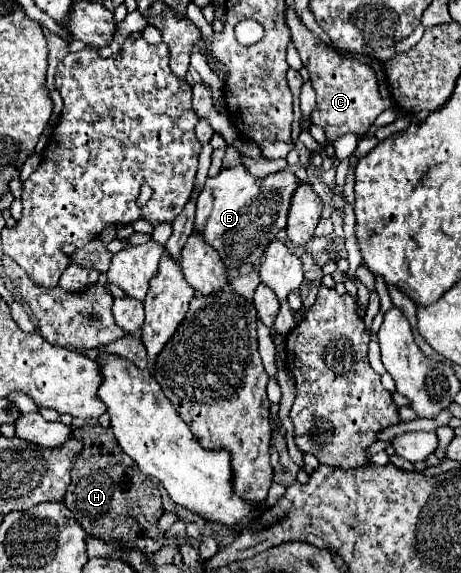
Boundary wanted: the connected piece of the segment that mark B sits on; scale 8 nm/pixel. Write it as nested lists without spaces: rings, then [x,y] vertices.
[[[245,165],[221,169],[219,175],[207,177],[195,215],[195,231],[219,251],[227,271],[239,269],[243,263],[257,263],[267,245],[285,229],[287,213],[299,181],[291,169],[283,169],[265,177],[249,175]]]

